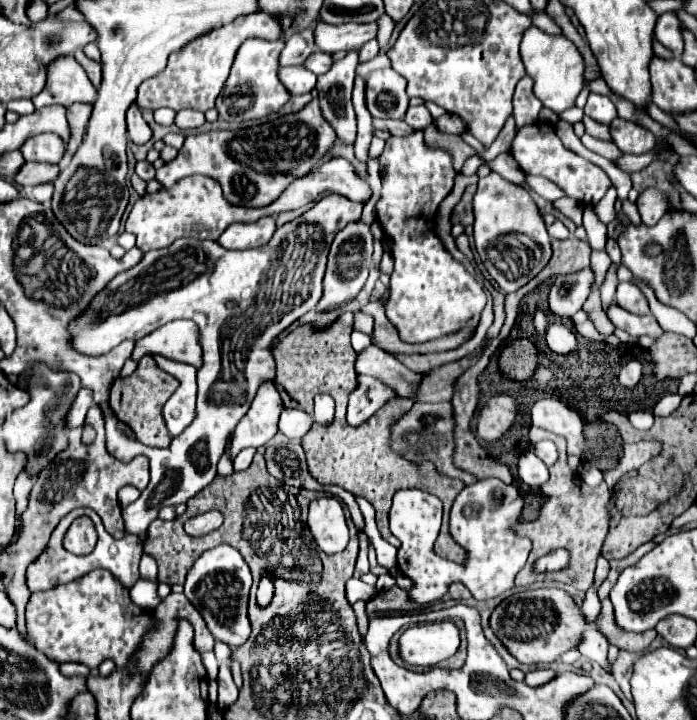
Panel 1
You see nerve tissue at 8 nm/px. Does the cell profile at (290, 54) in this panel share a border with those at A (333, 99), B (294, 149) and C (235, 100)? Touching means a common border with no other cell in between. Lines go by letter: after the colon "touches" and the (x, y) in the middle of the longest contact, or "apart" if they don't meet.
A: apart
B: apart
C: touches (280, 53)

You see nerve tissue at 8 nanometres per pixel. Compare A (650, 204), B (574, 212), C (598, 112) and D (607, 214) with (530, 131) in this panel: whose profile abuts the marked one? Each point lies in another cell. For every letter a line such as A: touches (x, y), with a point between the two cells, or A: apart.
A: apart
B: touches (575, 199)
C: apart
D: touches (601, 198)

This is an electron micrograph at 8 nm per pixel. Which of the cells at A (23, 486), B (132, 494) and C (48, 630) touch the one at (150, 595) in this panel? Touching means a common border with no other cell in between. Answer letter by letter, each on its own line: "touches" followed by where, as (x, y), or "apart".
A: apart
B: apart
C: touches (136, 603)

